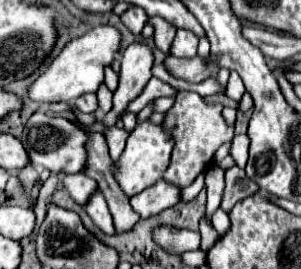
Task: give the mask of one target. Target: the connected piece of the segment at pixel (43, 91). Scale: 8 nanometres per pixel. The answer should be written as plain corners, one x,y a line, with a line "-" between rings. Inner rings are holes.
103,24
91,28
85,36
69,42
61,56
51,58
47,62
47,70
39,74
39,78
29,88
29,98
37,102
75,102
79,96
97,92
105,80
105,68
113,64
117,54
121,52
121,32
115,26

